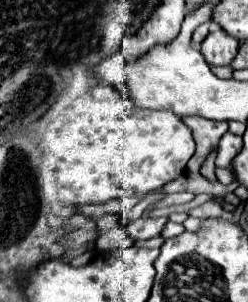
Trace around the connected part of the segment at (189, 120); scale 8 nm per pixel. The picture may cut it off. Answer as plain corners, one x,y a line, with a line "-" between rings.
187,116
187,118
183,118
183,122
193,132
193,138
197,142
197,152
189,160
187,170
199,172
209,150
213,146
217,146
219,138
227,132
227,122
213,122
213,120
205,120
205,118
197,118
197,116

